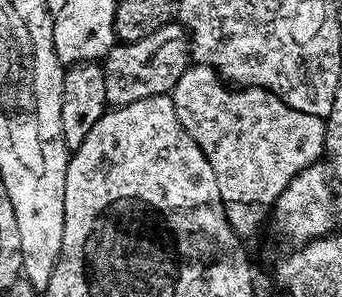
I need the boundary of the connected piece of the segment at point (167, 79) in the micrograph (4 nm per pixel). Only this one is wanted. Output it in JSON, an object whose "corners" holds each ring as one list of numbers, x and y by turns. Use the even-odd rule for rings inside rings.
{"corners":[[178,23,162,25,150,35,144,35,144,39,115,44,102,65,107,106,117,107,136,103,136,99,169,94,191,61,188,34]]}

